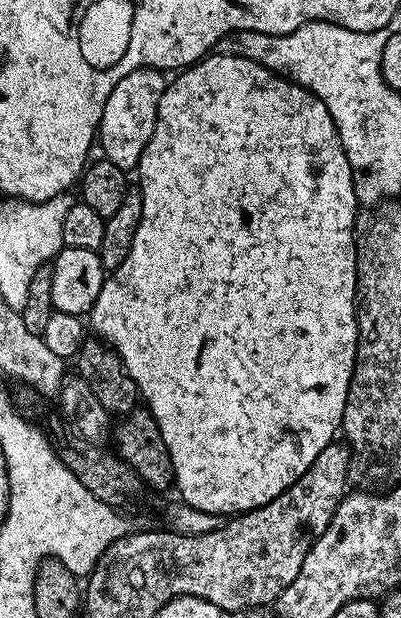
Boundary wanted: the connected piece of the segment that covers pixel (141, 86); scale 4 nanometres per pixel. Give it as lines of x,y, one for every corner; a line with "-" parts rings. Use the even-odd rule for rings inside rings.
134,69
125,75
125,79
121,79
121,83
117,83
117,87
113,87
113,91
109,91
97,134
98,148
103,148
102,156
109,163
125,171
138,166
139,157
153,135
161,95
169,84
168,78
163,77
166,76
158,69

